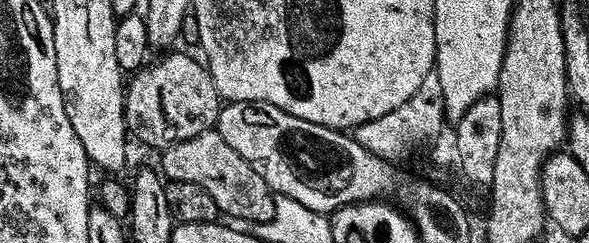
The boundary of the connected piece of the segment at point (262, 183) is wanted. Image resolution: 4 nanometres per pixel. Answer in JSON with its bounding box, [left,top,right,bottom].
[158,129,276,225]

